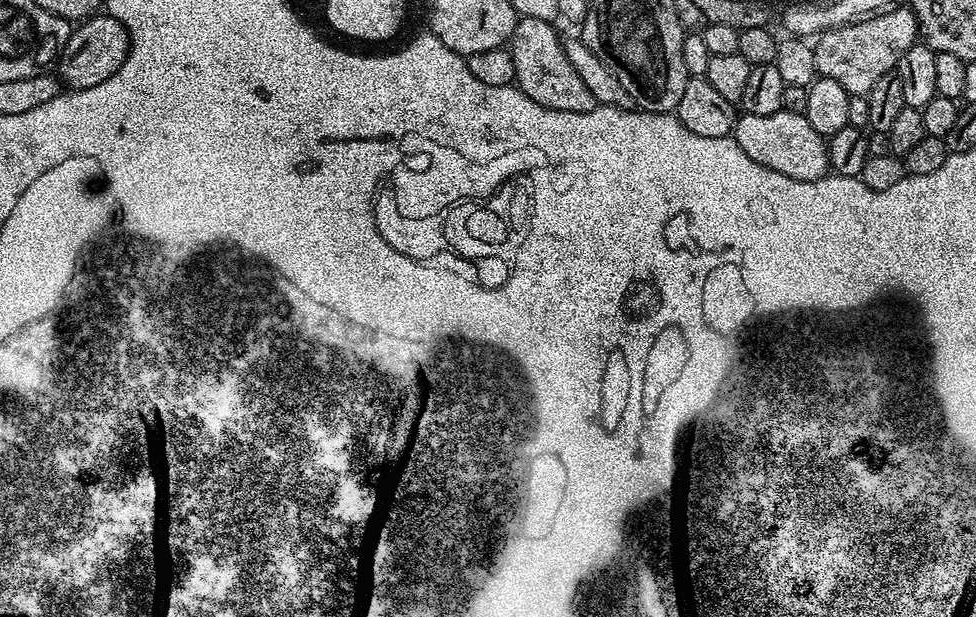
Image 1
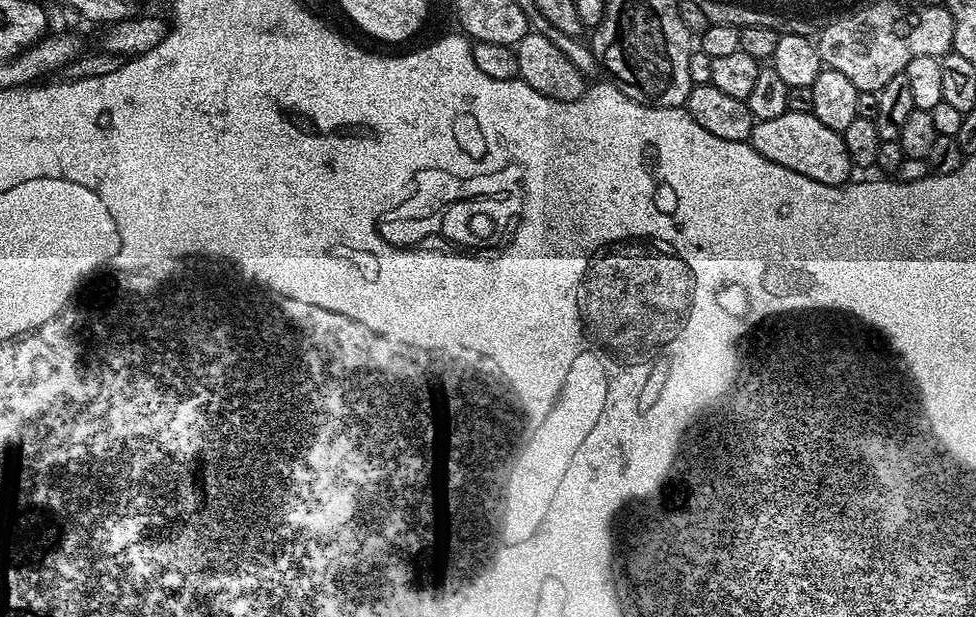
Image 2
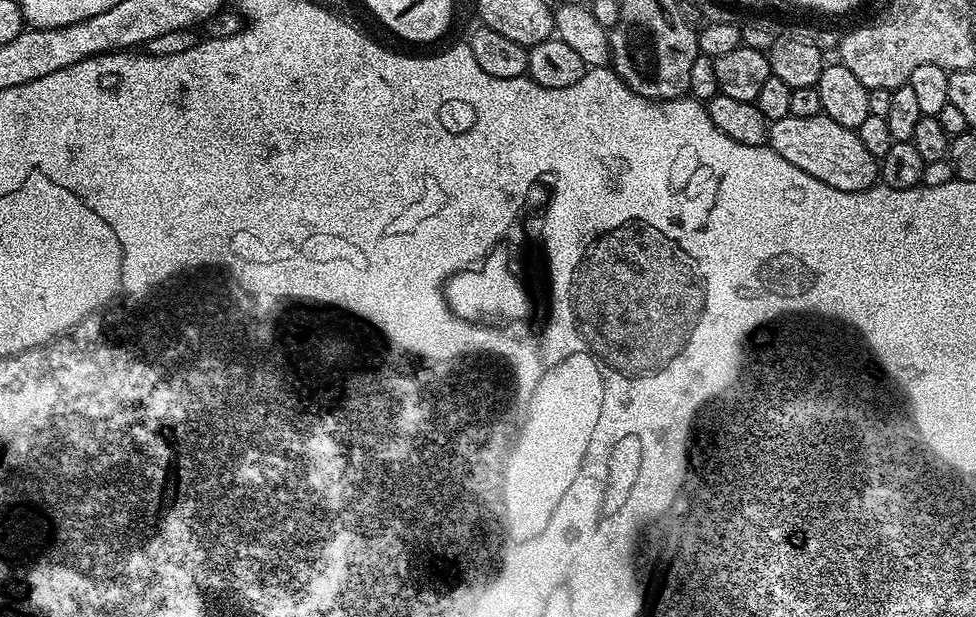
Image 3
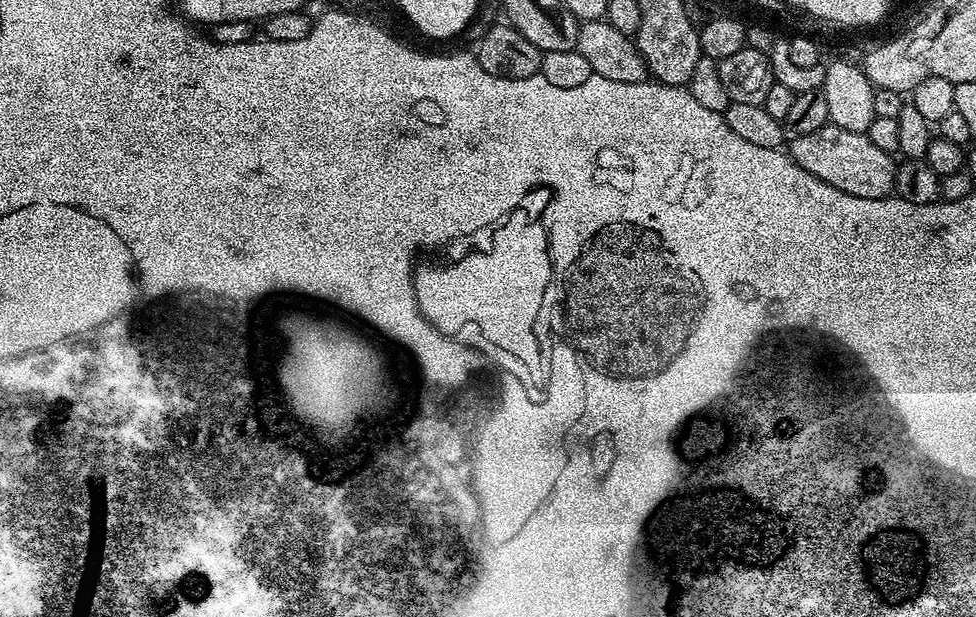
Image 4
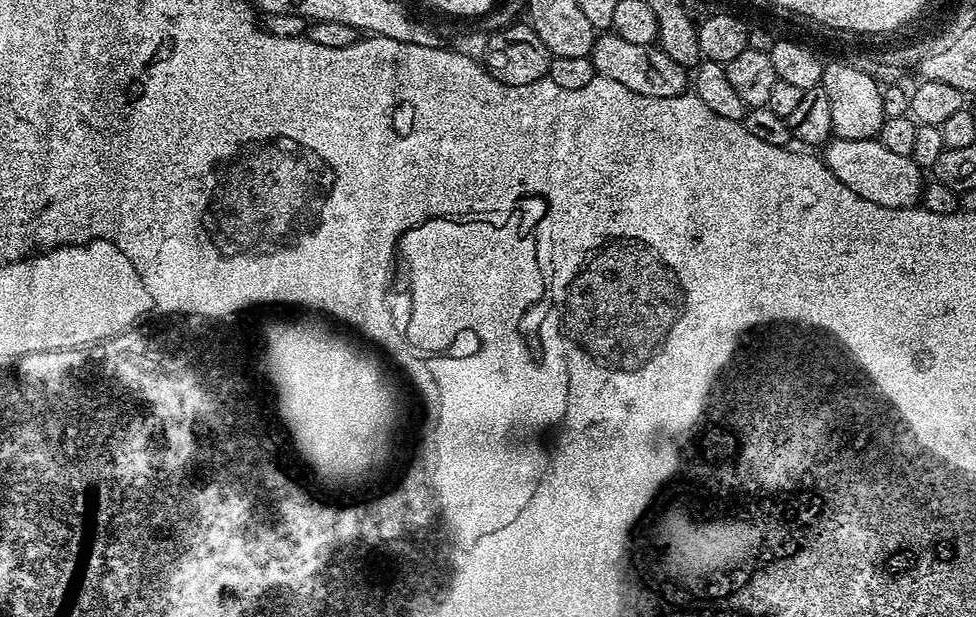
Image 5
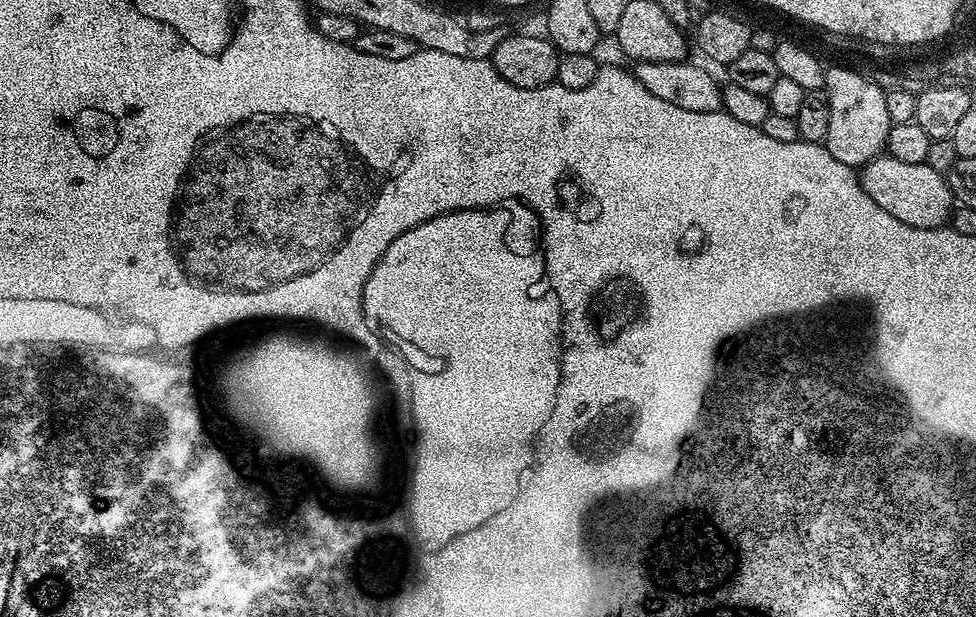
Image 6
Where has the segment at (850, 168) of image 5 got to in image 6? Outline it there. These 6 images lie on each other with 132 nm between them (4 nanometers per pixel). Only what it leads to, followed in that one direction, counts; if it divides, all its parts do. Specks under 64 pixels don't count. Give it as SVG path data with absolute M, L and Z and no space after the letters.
M881 154L859 169L858 184L874 198L874 202L878 202L878 206L882 206L883 212L904 226L943 228L954 211L954 197L945 173L934 170L926 162L898 162L898 158Z

